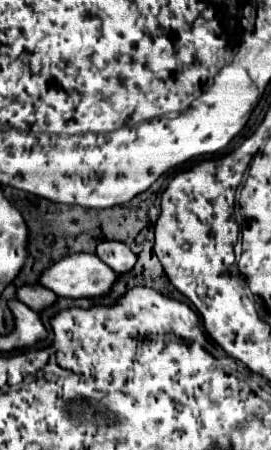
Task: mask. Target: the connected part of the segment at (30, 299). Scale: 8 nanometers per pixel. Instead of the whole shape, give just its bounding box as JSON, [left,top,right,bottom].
[17,284,57,312]

